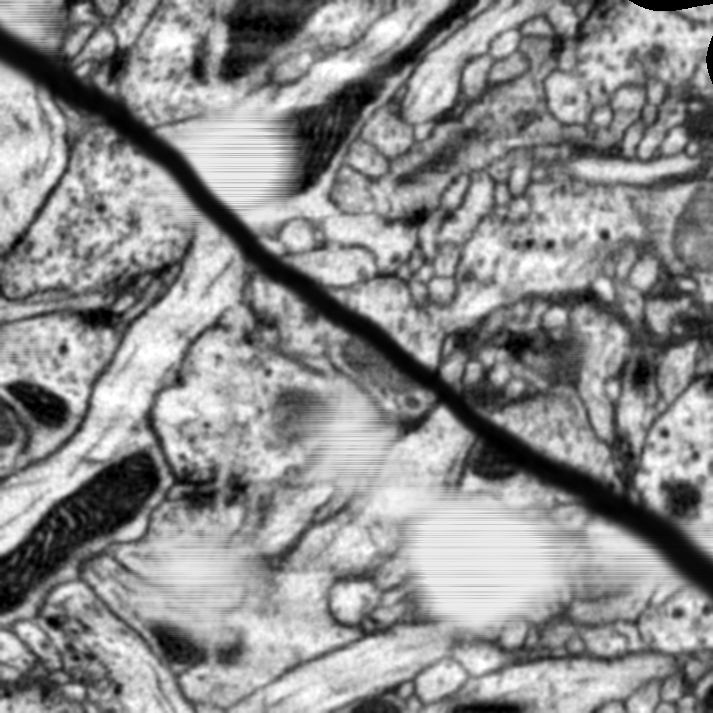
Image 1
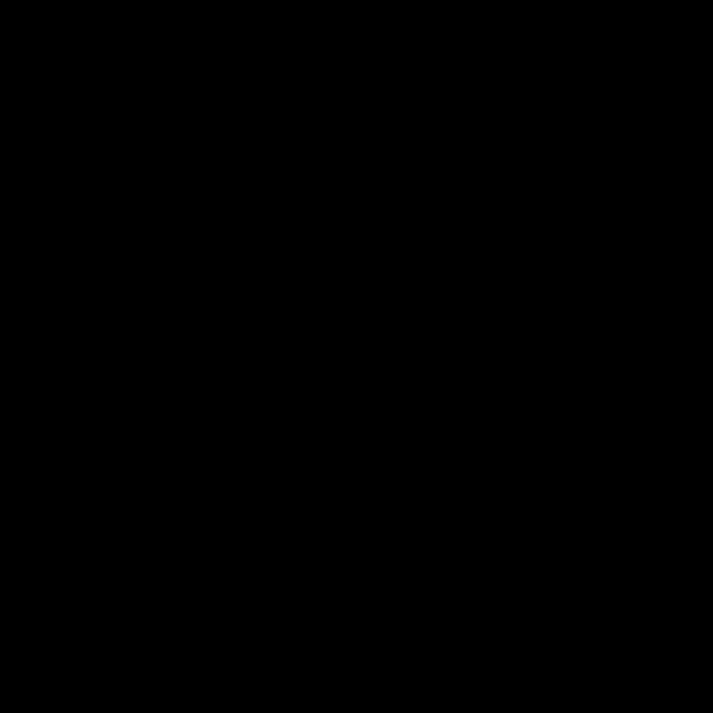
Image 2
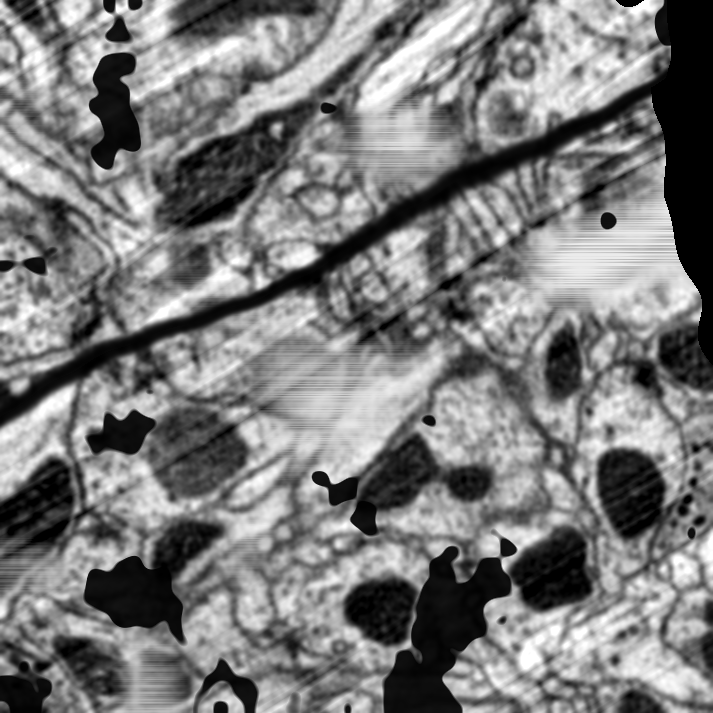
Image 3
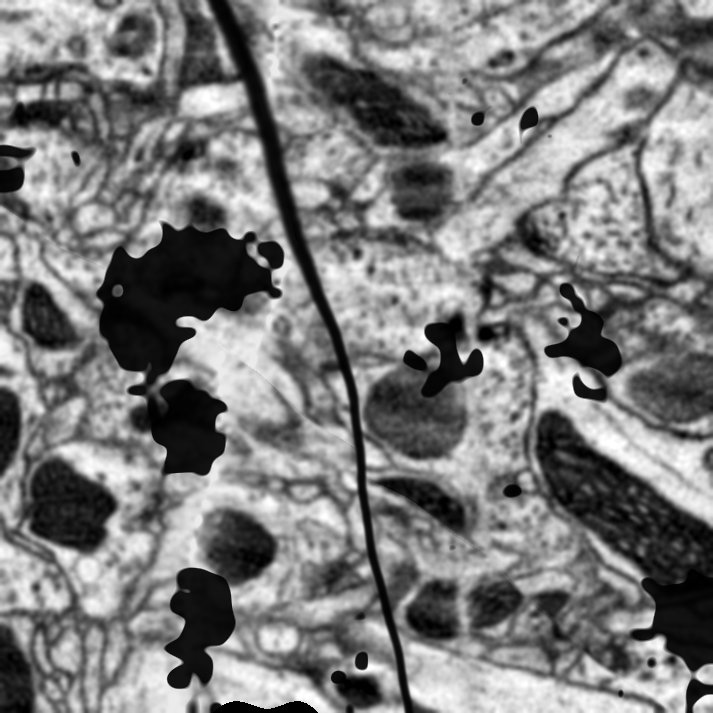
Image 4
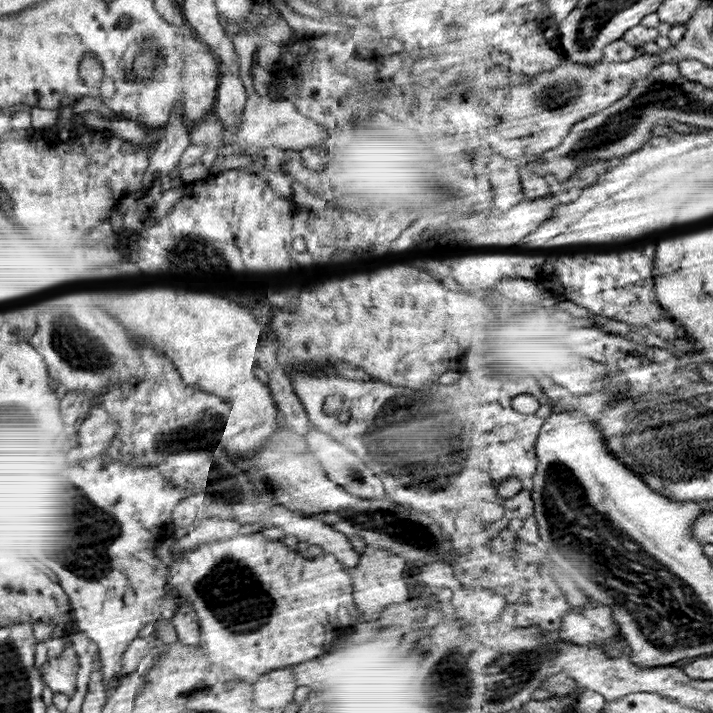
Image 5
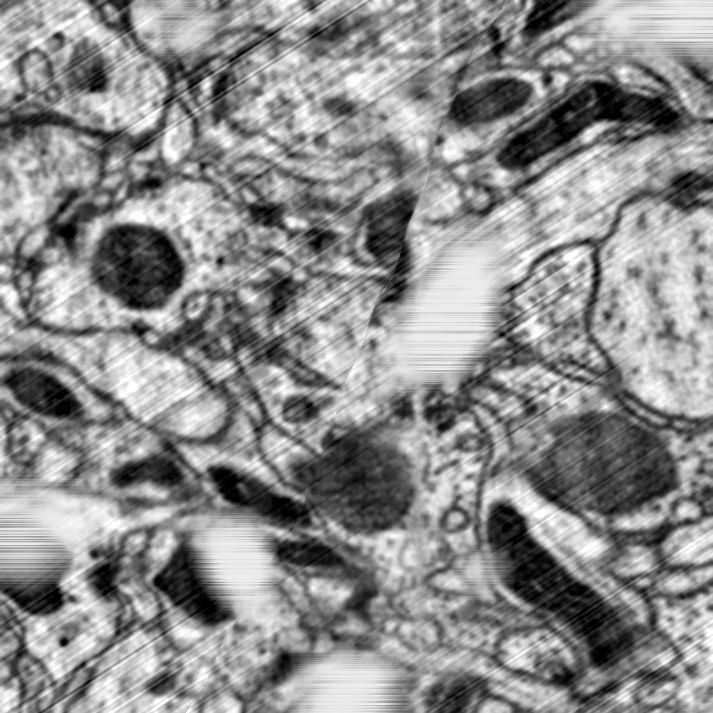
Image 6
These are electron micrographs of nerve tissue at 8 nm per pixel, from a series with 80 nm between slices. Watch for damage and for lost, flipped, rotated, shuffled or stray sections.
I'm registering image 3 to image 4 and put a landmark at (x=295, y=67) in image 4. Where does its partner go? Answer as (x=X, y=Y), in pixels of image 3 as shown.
(x=289, y=131)

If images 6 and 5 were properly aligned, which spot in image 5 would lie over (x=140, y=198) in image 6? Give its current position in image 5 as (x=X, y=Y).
(x=198, y=199)

